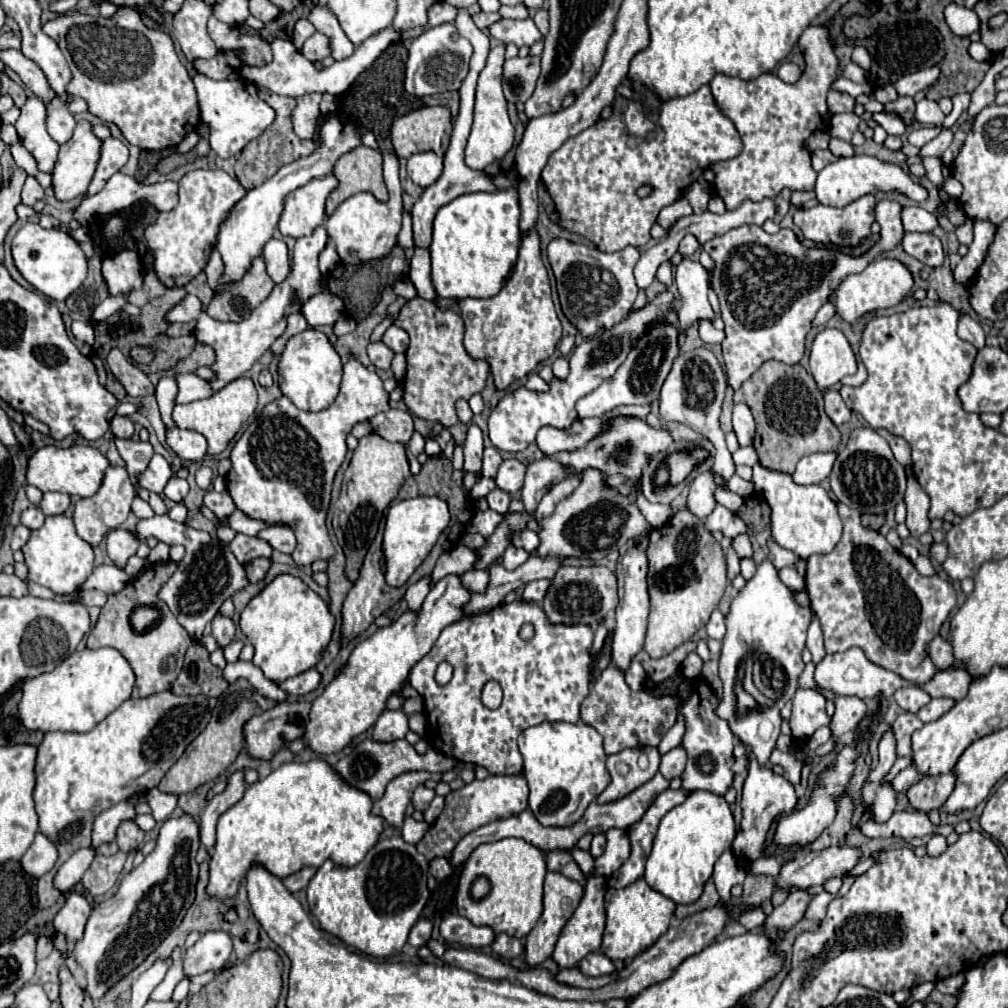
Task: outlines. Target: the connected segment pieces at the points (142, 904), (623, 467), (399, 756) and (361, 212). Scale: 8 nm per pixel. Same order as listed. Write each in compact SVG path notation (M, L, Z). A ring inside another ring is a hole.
M192 814L168 818L158 834L156 848L144 862L126 874L118 892L106 898L106 908L94 906L86 922L86 930L72 952L84 970L84 992L92 1000L100 1000L114 984L126 978L136 966L152 954L160 942L182 922L188 906L194 902L194 886L198 864L194 856L200 848L200 824ZM106 954L106 962L104 960Z
M616 418L612 422L612 428L602 432L588 446L580 448L580 450L572 450L572 452L560 452L554 458L564 466L574 466L576 470L584 470L588 466L600 468L608 474L608 482L612 486L616 486L622 494L628 494L630 484L624 484L622 476L628 476L630 480L636 480L640 476L642 468L646 466L648 456L666 450L670 442L672 442L670 432L666 432L662 428L652 428L644 420L638 420L638 418Z
M366 738L348 756L344 756L334 768L348 786L354 786L354 788L370 794L372 800L378 800L378 798L382 798L388 782L394 780L398 774L404 774L410 770L426 770L432 774L442 774L442 772L448 772L456 766L458 766L458 762L454 758L450 758L450 756L446 756L434 748L428 748L428 752L424 756L420 756L420 754L416 754L416 750L406 740L382 744L382 742L374 742L374 740Z
M388 152L388 158L392 158L388 160L388 192L390 192L388 202L378 202L370 192L358 192L346 198L342 204L338 204L336 210L330 216L326 216L324 228L330 240L336 244L340 260L344 262L360 264L372 258L382 258L396 244L396 236L402 224L402 186L398 180L398 162L394 160L396 156Z

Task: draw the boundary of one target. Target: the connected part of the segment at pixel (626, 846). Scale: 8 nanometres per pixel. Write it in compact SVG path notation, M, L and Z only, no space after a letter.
M610 828L606 832L608 844L602 856L596 858L596 874L608 878L614 870L618 870L618 866L622 866L622 862L626 862L626 858L630 858L630 838L626 834L626 830L622 828Z

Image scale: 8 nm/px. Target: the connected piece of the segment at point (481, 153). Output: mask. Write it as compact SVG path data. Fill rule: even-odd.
M498 44L490 50L486 68L480 72L476 88L476 106L474 106L474 124L466 146L466 164L474 170L484 170L490 162L500 160L514 144L514 126L508 120L506 98L502 92L502 66L504 66L506 46Z

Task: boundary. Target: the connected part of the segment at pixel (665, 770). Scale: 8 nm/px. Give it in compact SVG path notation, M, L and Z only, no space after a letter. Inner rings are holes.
M674 748L674 750L670 750L664 758L662 758L662 762L660 762L660 772L662 772L662 776L666 778L666 780L672 780L672 778L676 778L676 776L680 776L682 772L684 772L684 766L686 766L686 752L684 752L684 748Z

